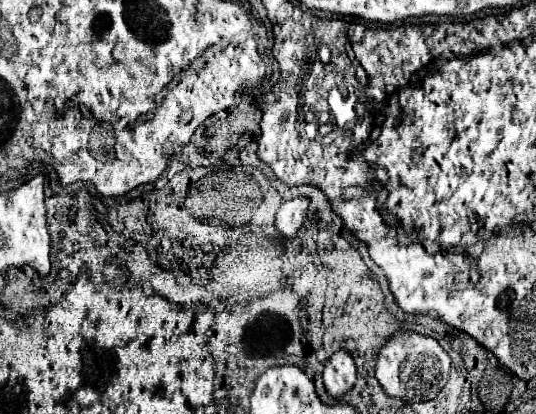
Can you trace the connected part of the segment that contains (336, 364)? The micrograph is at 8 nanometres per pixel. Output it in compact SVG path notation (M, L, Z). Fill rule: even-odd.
M336 351L324 367L324 387L332 397L342 397L356 383L356 365L348 351Z

